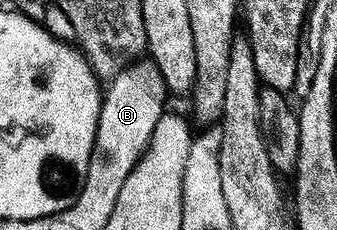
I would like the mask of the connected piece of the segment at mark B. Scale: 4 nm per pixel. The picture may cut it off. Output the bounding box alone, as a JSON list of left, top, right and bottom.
[88,58,164,208]

